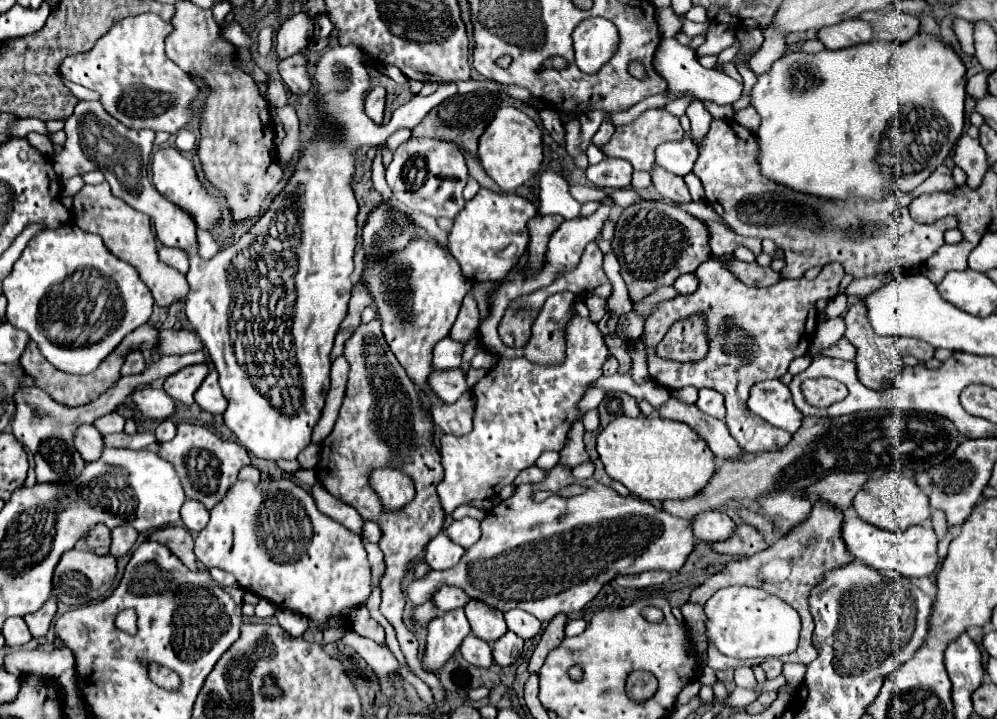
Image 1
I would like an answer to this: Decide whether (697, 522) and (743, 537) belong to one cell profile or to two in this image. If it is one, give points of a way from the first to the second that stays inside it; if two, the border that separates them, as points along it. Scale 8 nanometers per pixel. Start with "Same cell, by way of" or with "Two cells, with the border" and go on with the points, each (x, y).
Two cells, with the border (709, 543), (719, 542), (728, 539), (737, 530), (738, 522)

